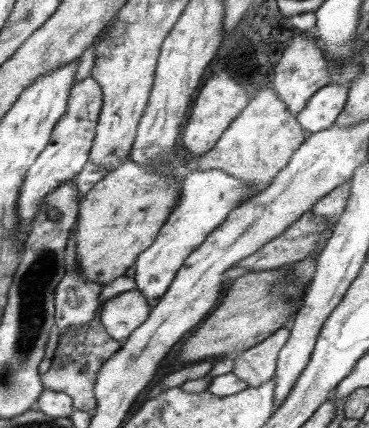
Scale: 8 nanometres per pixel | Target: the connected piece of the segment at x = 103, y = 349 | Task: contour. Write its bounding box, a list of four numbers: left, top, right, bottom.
[42,302,125,412]

